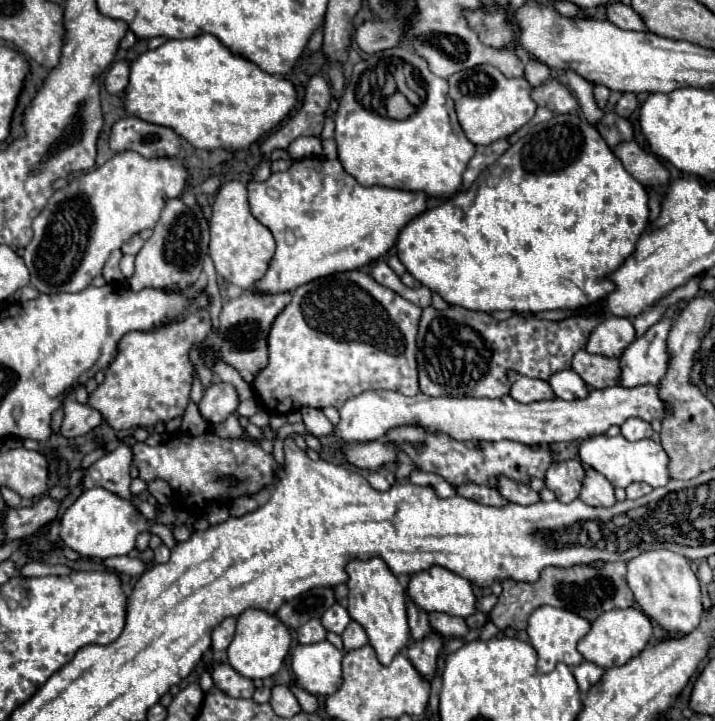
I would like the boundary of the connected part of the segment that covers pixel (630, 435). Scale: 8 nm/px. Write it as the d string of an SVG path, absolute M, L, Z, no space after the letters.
M630 417L626 419L622 425L622 435L628 439L628 441L640 441L640 439L650 439L652 437L652 427L648 421L642 421L638 417Z

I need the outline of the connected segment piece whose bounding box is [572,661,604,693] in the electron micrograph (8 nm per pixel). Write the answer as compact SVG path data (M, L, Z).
M584 661L584 663L582 663L582 665L578 665L572 673L574 673L574 677L576 677L576 683L578 683L580 691L582 691L582 693L586 693L594 683L598 683L598 681L600 681L600 677L602 677L604 669L602 669L602 667L598 667L598 665L594 665L594 663Z

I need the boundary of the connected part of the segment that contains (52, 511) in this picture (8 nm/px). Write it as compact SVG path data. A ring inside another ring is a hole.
M44 495L32 507L10 509L6 515L6 537L8 537L8 541L26 539L26 537L34 535L44 523L54 521L54 517L58 513L58 505L60 505L58 501Z

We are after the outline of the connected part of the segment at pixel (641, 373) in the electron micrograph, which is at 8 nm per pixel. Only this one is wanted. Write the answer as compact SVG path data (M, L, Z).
M670 319L658 321L640 339L636 339L620 357L620 387L656 385L666 373L670 359L666 351L666 337L670 331Z

